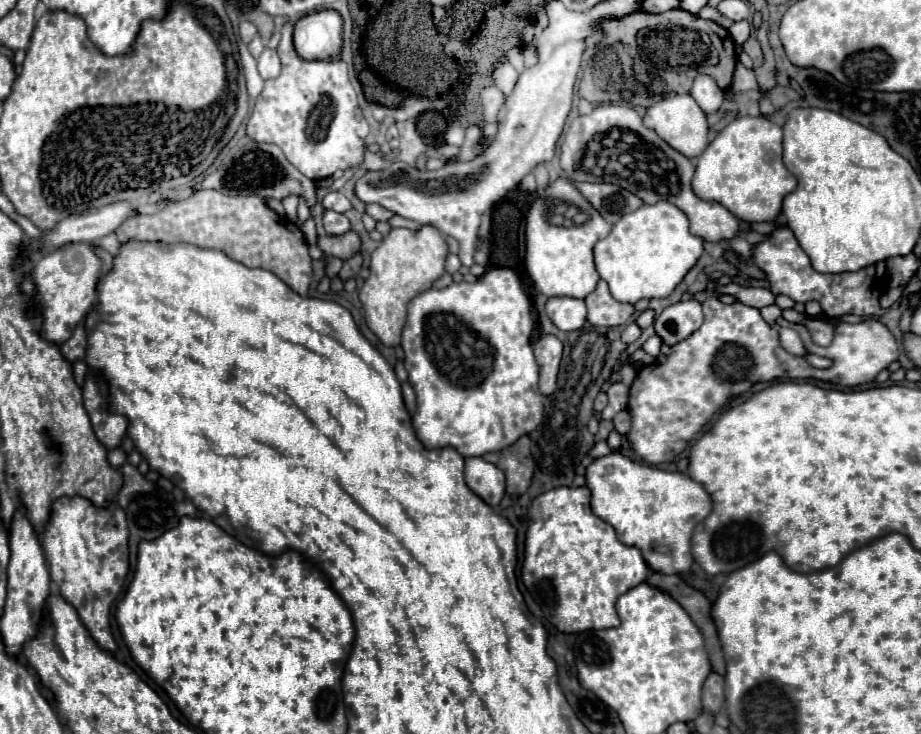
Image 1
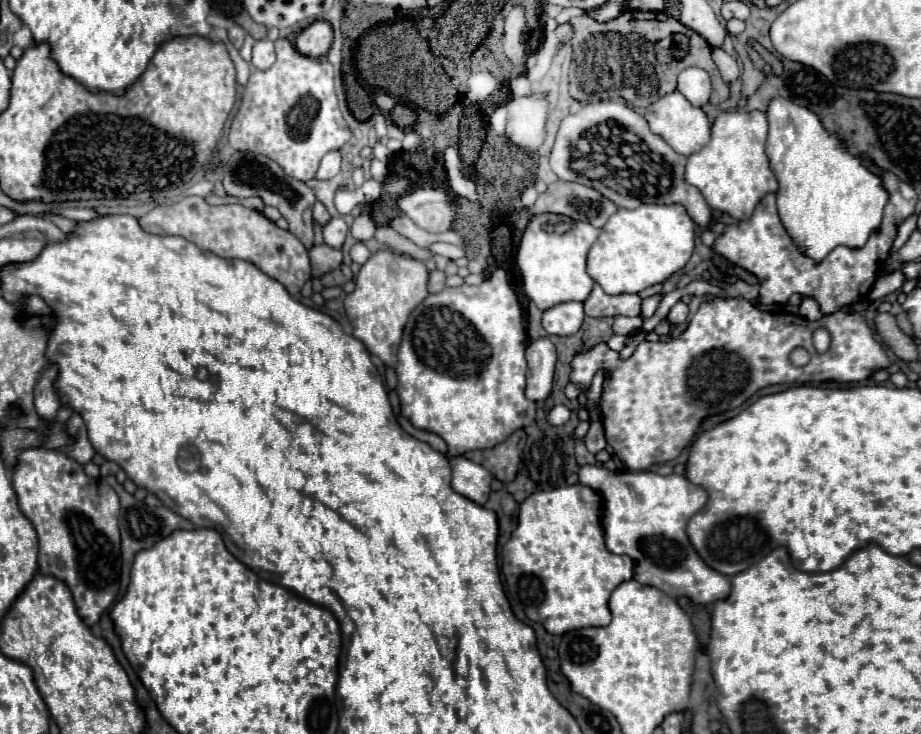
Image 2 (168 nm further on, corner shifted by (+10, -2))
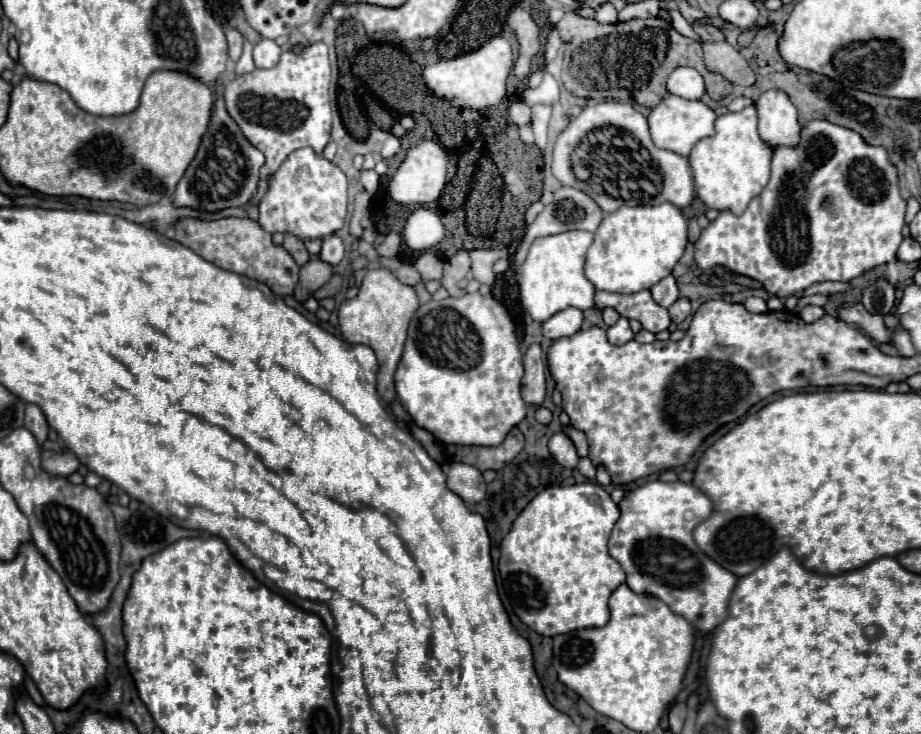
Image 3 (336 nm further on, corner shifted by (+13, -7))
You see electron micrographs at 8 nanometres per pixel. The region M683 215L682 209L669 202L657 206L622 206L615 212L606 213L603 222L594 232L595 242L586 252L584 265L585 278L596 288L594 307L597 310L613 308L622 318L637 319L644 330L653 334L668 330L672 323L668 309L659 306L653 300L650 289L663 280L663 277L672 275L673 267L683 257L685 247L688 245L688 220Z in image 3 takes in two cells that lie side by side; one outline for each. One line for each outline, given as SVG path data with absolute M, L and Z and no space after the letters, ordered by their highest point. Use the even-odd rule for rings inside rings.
M669 202L657 206L622 206L615 212L606 213L603 222L594 232L595 242L586 252L585 278L593 283L596 290L605 292L634 294L650 290L663 277L672 275L673 267L683 257L688 245L688 220L683 215L682 209Z
M596 290L594 307L599 311L613 308L622 318L637 319L643 325L644 330L653 334L668 330L672 323L668 309L659 306L653 300L650 290L641 290L634 294L616 294Z

